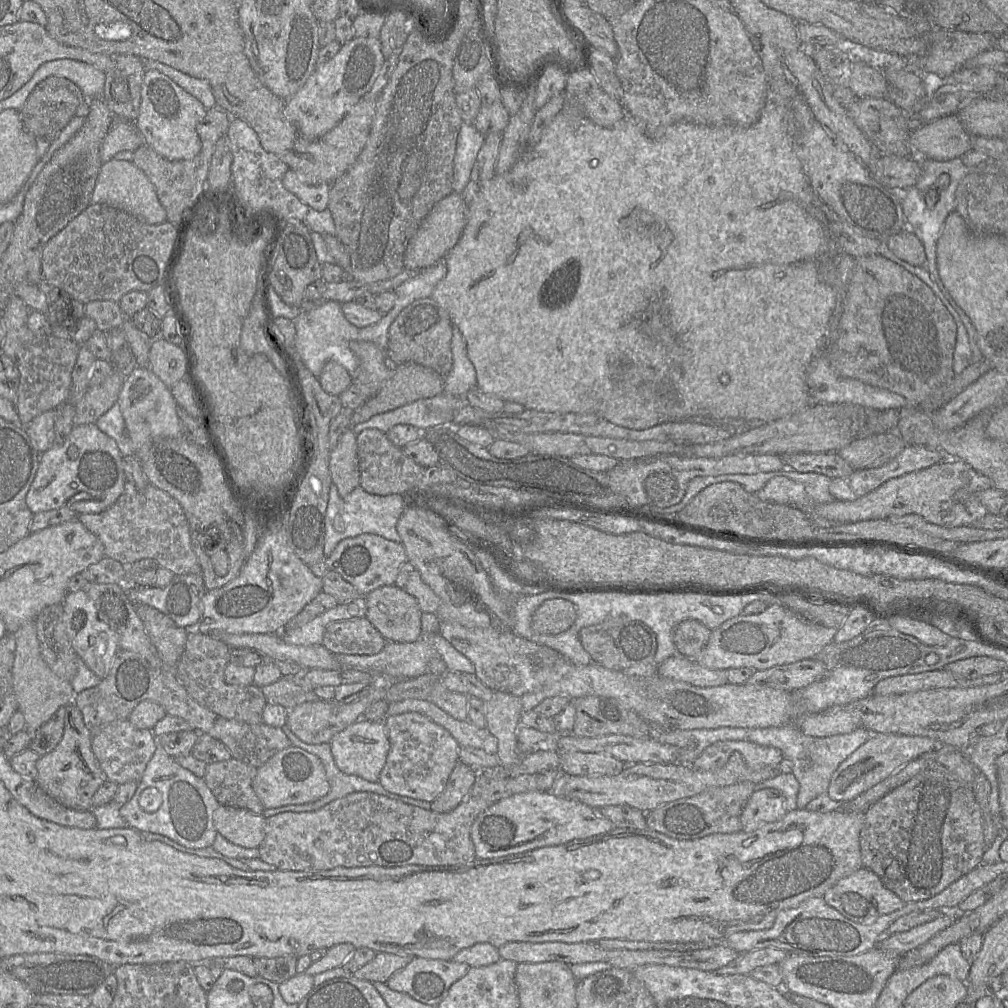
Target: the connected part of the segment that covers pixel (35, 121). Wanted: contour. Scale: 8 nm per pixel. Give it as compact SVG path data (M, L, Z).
M49 76L36 85L19 111L24 128L33 136L46 138L51 143L75 116L84 99L80 88L71 80L61 76Z

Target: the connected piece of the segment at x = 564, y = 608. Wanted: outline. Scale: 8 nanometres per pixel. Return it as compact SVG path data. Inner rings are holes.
M549 599L534 612L531 627L538 634L555 636L566 632L575 621L576 610L572 602Z

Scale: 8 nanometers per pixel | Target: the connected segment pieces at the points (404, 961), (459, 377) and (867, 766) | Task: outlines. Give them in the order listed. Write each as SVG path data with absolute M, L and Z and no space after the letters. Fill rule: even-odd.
M377 952L370 962L351 975L370 982L386 983L396 971L404 968L415 957L417 956Z
M452 323L451 352L453 365L444 379L444 392L465 397L467 392L476 386L476 371L467 355L467 346L460 329Z
M872 734L870 738L846 758L833 773L827 794L841 805L846 804L872 786L883 781L909 762L939 746L935 740L924 736L901 734Z

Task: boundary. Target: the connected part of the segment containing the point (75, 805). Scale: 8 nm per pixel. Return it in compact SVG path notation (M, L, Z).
M73 702L66 708L63 737L52 752L37 760L35 781L63 806L77 811L91 811L92 799L107 778L92 751L92 734L84 724L81 711Z

